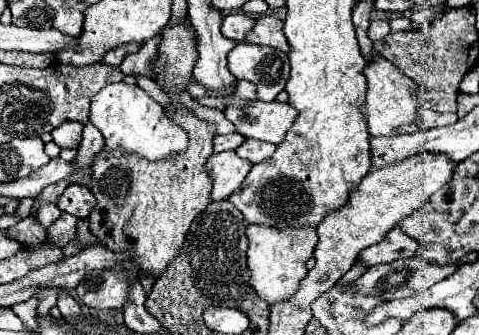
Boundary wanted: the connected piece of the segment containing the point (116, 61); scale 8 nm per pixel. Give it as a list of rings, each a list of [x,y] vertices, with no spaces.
[[[129,43],[122,46],[120,49],[113,49],[106,53],[101,60],[101,63],[120,66],[126,54],[129,52],[137,52],[139,49],[141,49],[141,47],[143,47],[143,43]]]

